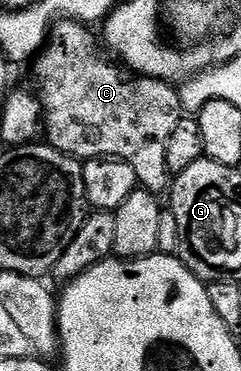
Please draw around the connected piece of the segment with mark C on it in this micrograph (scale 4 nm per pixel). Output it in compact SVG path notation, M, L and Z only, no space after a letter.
M57 19L51 26L46 43L35 57L36 84L40 87L38 99L42 120L46 125L47 143L81 162L101 158L130 162L130 166L134 166L136 183L143 191L167 193L170 173L166 166L166 142L170 142L170 133L182 119L180 93L169 81L139 75L121 66L115 59L100 60L105 49L97 33L95 36L91 30L93 29L87 23L74 19Z

